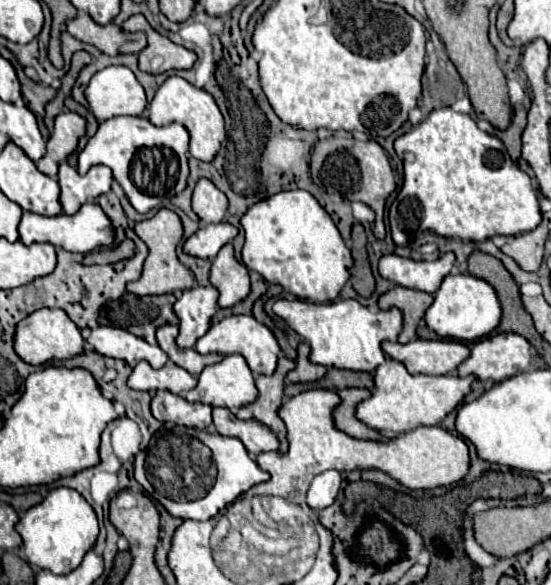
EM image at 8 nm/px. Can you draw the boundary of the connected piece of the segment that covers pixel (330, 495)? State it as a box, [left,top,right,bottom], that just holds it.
[306,471,342,511]

